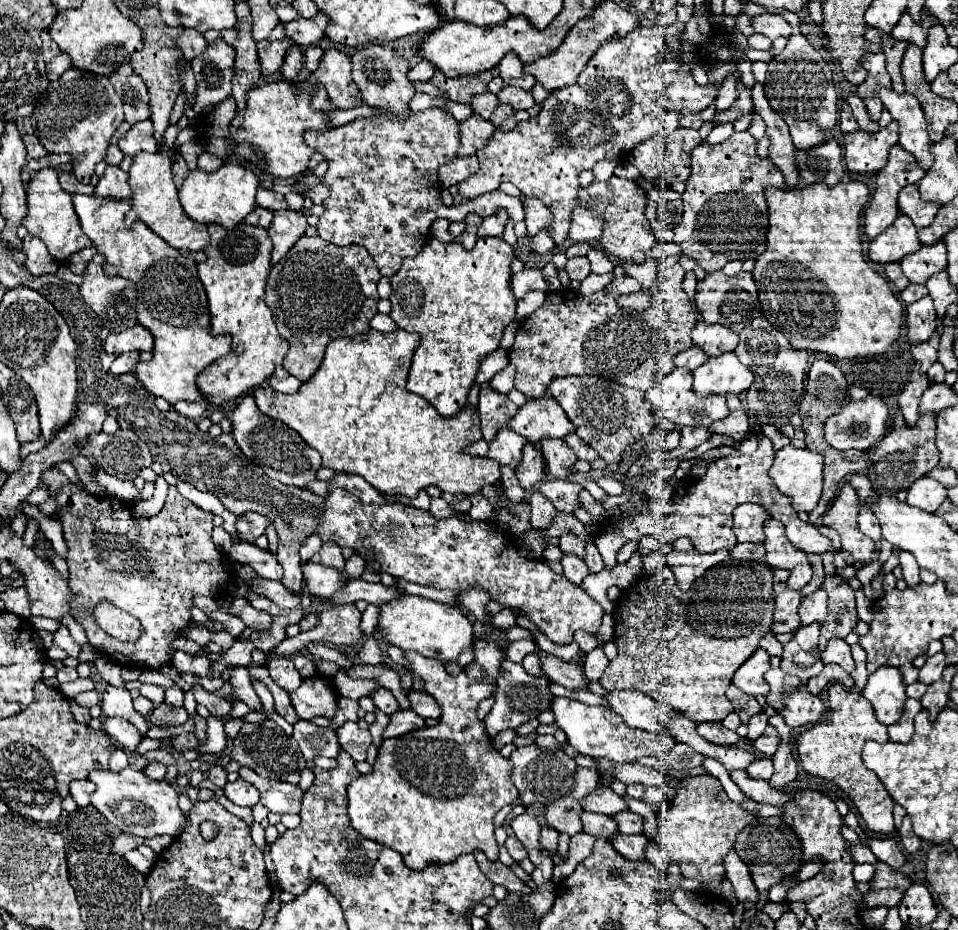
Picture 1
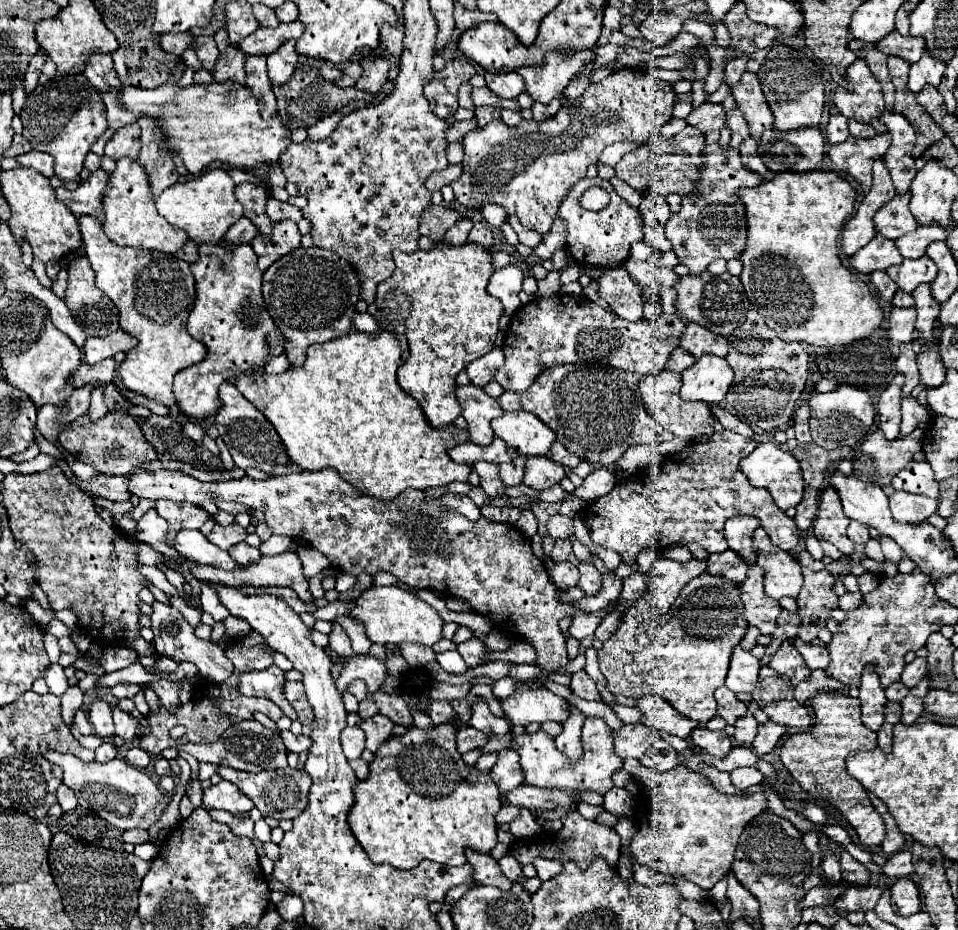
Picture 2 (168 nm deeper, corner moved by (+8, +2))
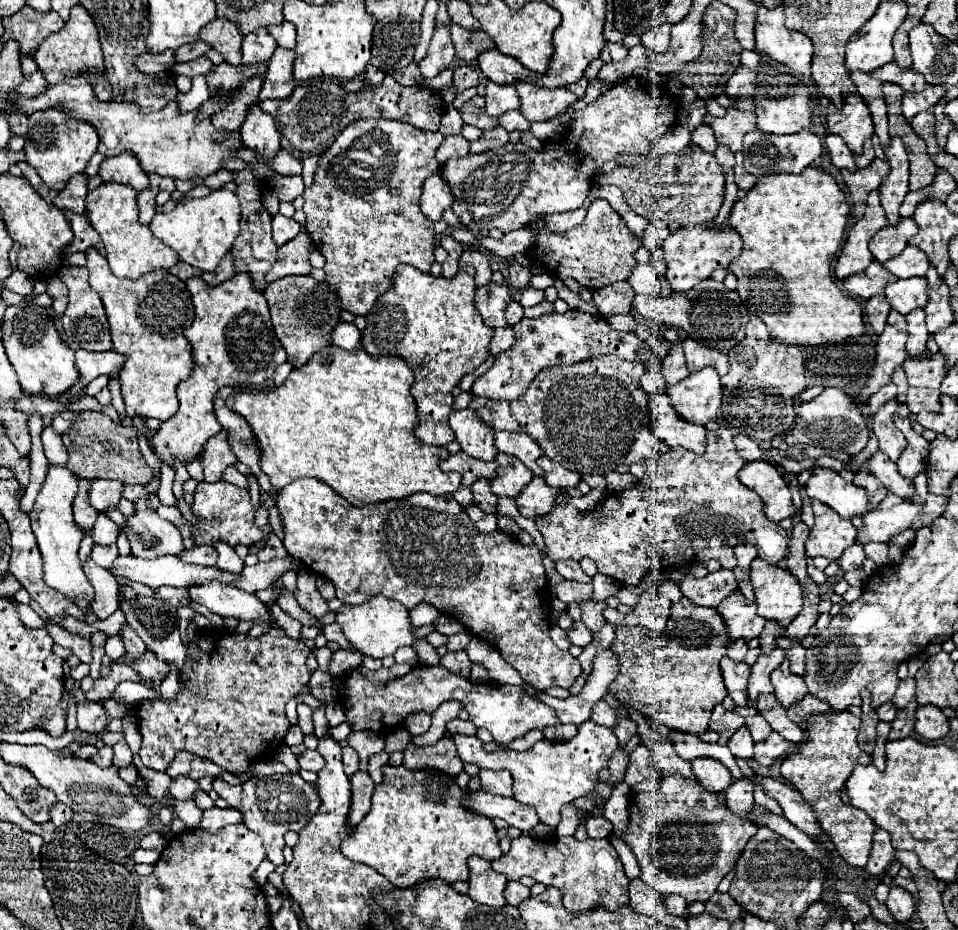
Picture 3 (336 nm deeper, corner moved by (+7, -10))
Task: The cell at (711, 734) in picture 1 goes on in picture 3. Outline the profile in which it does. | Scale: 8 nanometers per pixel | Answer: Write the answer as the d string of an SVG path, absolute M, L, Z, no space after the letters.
M696 758L692 772L708 792L724 792L732 784L730 770L722 762L716 762L716 758Z

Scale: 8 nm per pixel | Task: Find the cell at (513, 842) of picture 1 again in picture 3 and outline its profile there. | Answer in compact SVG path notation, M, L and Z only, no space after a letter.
M508 882L506 884L506 900L512 906L520 906L526 898L530 898L530 888L520 882Z

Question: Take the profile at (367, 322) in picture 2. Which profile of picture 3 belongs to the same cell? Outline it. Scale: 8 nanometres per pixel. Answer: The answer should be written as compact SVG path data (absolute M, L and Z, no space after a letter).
M340 322L332 332L332 344L344 350L356 350L362 346L362 330L358 330L354 324Z

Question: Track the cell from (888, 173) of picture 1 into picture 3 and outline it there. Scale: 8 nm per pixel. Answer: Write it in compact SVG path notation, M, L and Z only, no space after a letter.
M874 190L868 194L866 214L848 232L848 238L844 242L844 248L838 256L838 264L834 270L836 278L844 280L852 274L866 270L866 266L872 262L868 242L884 226L886 226L886 212L880 206L880 194Z

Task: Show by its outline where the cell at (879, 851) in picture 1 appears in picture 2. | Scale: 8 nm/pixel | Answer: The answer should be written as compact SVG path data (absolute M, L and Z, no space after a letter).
M903 850L893 854L887 864L883 866L883 872L891 878L901 878L901 876L911 876L913 874L913 864L911 864L911 852Z

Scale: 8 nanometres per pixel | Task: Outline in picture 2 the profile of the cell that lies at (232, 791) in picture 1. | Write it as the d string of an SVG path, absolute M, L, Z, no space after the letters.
M219 782L217 786L205 788L203 804L209 808L227 810L231 814L243 814L253 808L253 802L231 782Z

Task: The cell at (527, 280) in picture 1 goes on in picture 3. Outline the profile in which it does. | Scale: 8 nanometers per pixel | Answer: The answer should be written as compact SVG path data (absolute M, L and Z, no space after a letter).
M492 282L478 288L476 298L474 298L478 312L482 314L484 322L492 328L506 326L504 312L506 312L506 306L510 300L512 300L512 296L510 296L508 286L506 284L492 284Z

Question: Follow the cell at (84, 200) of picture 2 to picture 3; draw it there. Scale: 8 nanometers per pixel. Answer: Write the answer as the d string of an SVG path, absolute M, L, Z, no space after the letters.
M64 210L64 216L66 220L70 222L72 226L72 232L74 232L74 240L72 244L64 250L64 254L70 254L70 252L86 252L88 248L96 248L100 254L104 254L104 246L102 246L102 240L100 240L100 234L90 226L90 220L86 218L86 212L84 214L74 214L70 210Z

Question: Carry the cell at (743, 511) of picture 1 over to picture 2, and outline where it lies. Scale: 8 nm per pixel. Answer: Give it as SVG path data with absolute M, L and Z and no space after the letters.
M729 518L729 522L725 522L725 540L729 544L729 548L741 556L741 560L745 564L755 564L757 556L753 554L751 548L751 538L753 532L757 530L757 518Z

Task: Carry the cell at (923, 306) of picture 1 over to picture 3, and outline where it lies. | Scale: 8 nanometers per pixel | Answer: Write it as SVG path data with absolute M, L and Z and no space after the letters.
M886 324L884 332L878 336L876 342L876 366L870 374L866 388L858 392L860 402L866 402L874 392L878 392L884 384L888 384L894 368L908 358L906 338L908 338L906 332L900 332L896 326Z

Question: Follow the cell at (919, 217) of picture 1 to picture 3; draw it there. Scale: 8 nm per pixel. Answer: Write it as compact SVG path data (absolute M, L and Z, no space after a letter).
M900 218L898 226L888 224L874 234L874 238L870 240L870 252L878 262L886 262L898 256L916 232L918 224L914 222L914 218Z

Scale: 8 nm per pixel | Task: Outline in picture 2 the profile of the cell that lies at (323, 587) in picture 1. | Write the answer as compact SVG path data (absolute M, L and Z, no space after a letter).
M283 552L283 554L277 554L277 556L263 556L259 558L257 562L251 562L247 566L243 566L243 570L223 570L223 568L215 568L215 566L205 566L205 564L197 564L193 562L191 558L183 558L179 556L179 562L175 558L165 558L163 566L171 566L173 570L179 570L179 568L185 568L185 570L191 570L193 578L199 580L199 582L219 582L219 584L225 584L225 586L289 586L297 592L297 596L302 601L311 602L312 596L309 590L309 584L305 580L305 574L303 574L303 566L301 566L301 560L295 552Z

